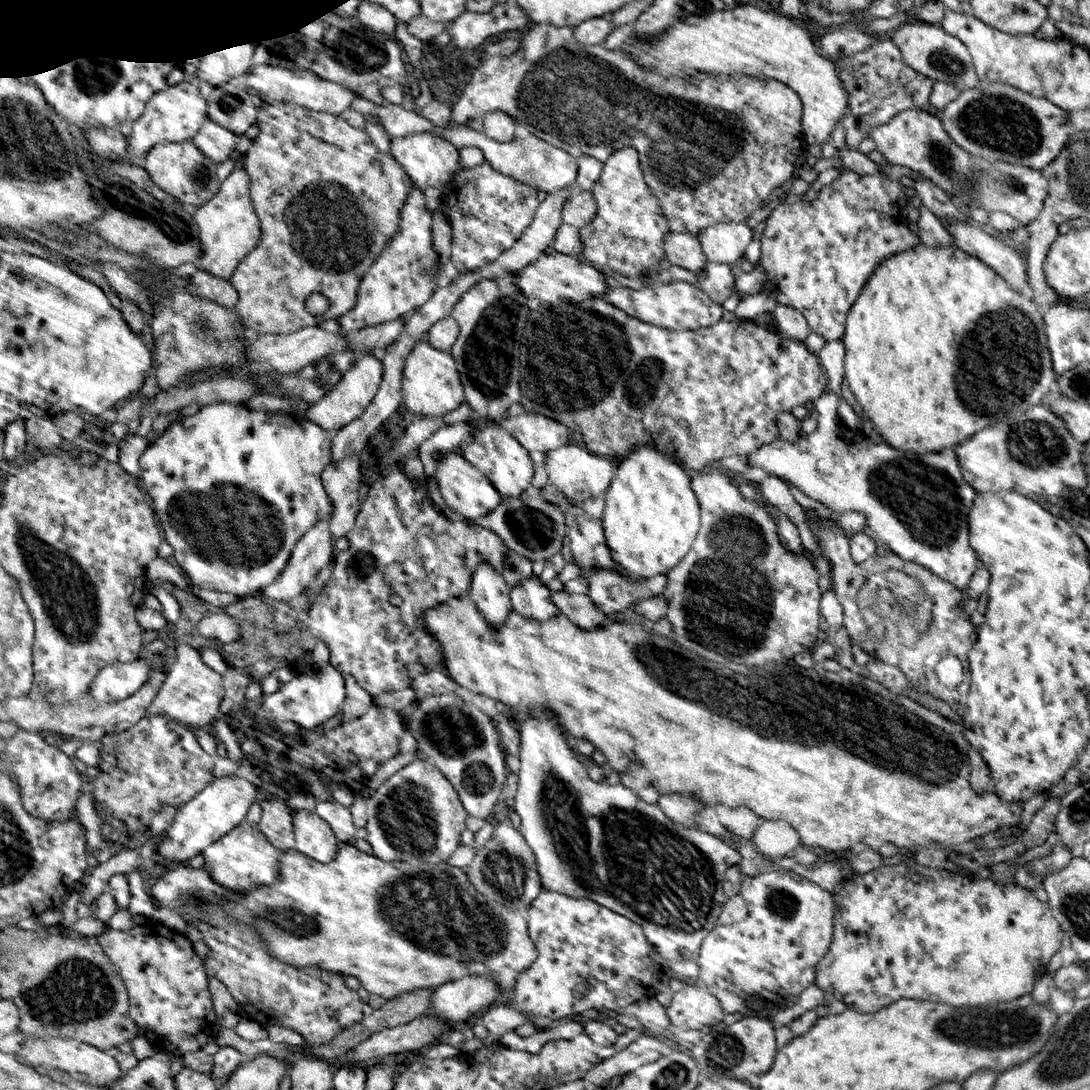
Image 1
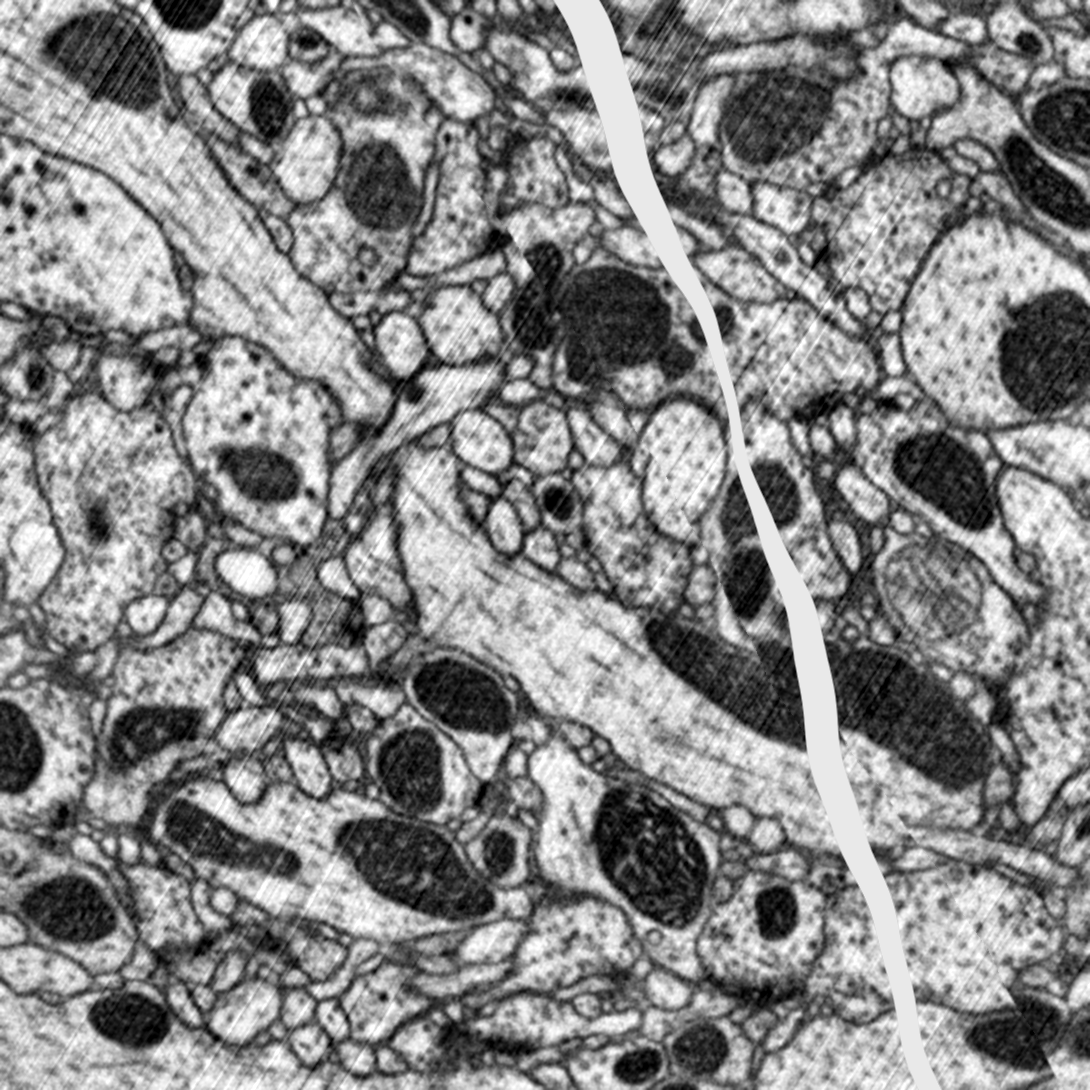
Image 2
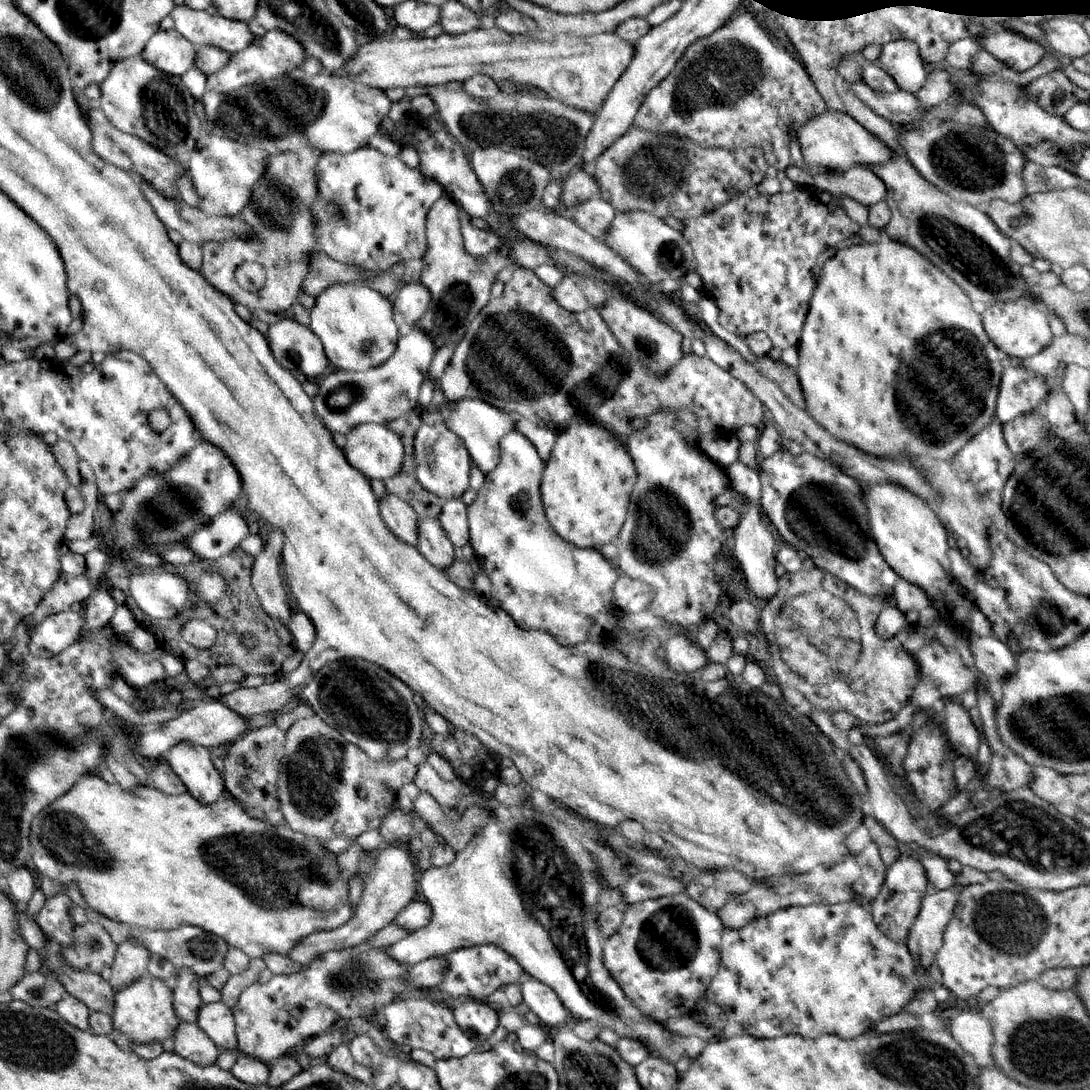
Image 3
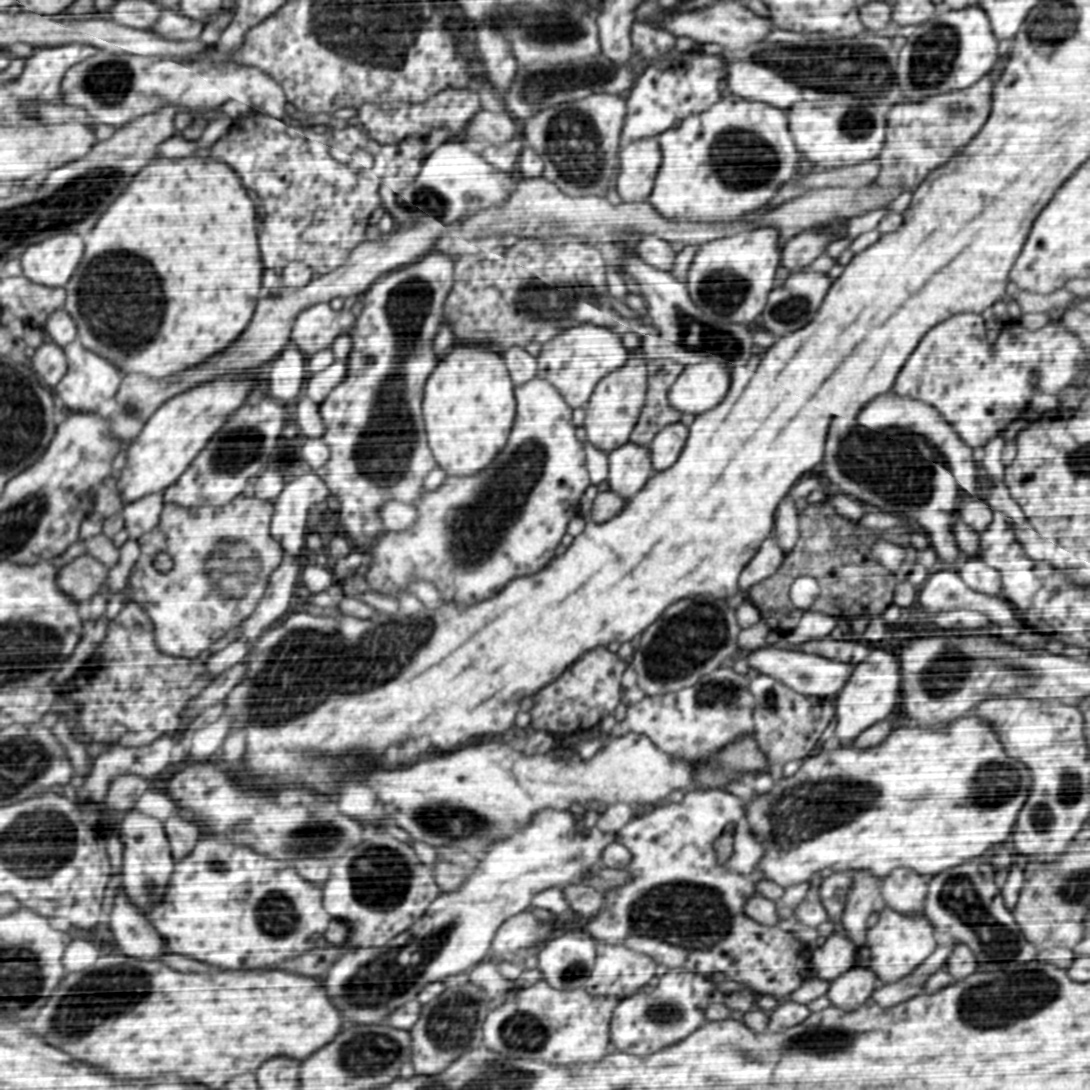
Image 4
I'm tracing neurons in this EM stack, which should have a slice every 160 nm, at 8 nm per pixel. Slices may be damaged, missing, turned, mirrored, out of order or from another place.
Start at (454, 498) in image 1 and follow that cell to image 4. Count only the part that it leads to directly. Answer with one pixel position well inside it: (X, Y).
(701, 386)

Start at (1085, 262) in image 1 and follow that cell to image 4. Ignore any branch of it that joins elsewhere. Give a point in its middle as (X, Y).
(51, 262)

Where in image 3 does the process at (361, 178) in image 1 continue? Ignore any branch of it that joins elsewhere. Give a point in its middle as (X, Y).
(281, 210)

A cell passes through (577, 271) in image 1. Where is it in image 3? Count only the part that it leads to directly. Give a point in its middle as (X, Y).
(576, 293)

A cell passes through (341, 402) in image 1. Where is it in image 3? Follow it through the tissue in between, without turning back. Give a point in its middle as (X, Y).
(294, 345)

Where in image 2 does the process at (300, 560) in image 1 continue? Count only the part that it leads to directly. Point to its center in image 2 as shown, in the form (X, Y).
(434, 396)

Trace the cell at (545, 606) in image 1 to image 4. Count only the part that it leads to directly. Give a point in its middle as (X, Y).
(629, 466)

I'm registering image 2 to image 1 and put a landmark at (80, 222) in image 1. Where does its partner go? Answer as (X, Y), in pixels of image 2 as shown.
(149, 147)

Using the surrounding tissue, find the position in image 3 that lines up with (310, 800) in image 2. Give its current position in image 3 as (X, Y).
(204, 815)

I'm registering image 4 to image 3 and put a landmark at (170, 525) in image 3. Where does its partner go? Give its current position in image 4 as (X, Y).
(888, 475)

